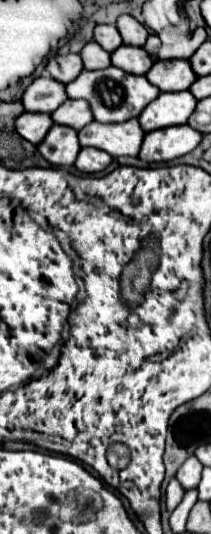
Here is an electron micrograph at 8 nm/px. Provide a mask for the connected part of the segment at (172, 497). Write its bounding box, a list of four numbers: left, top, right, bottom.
[166,477,184,511]

